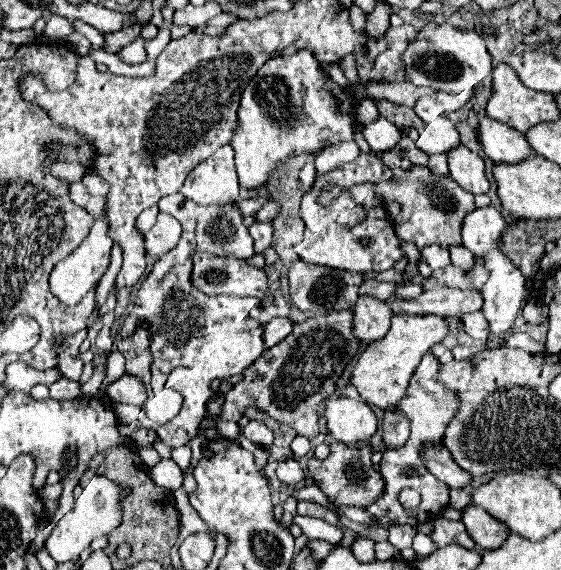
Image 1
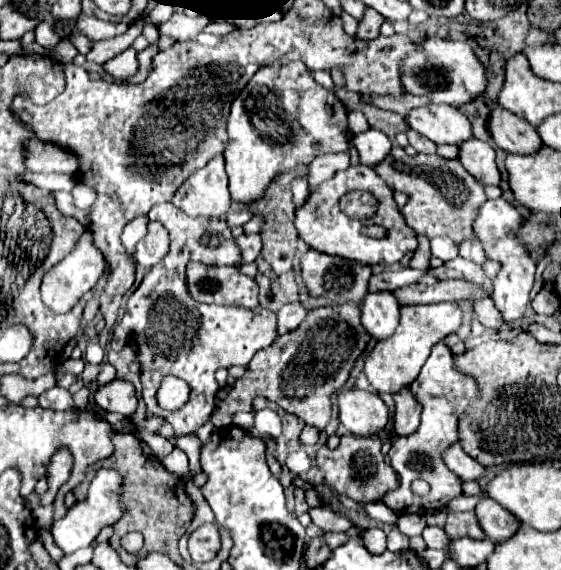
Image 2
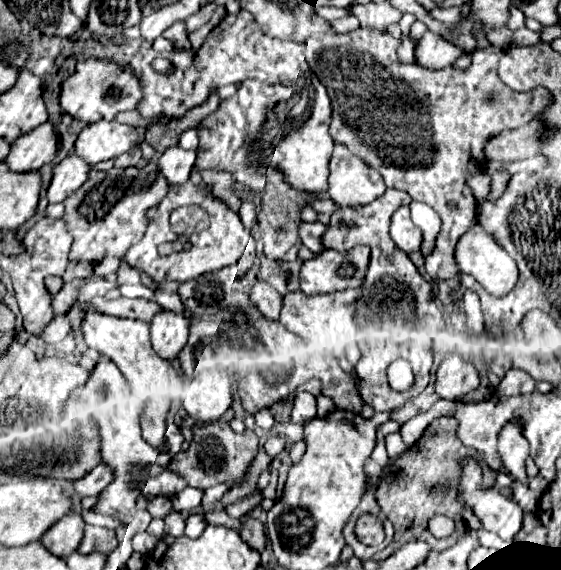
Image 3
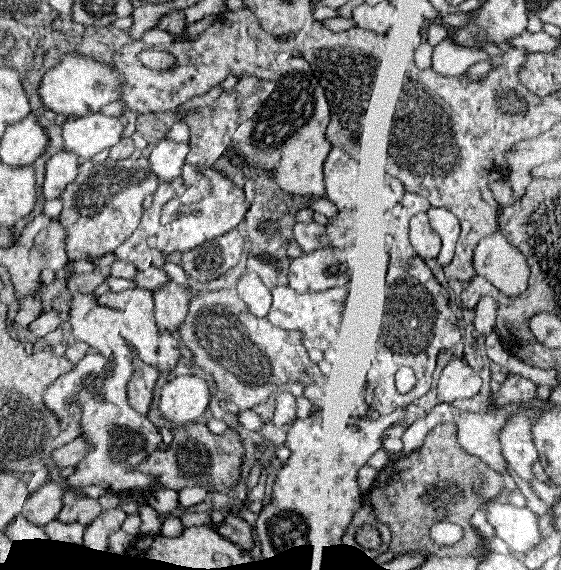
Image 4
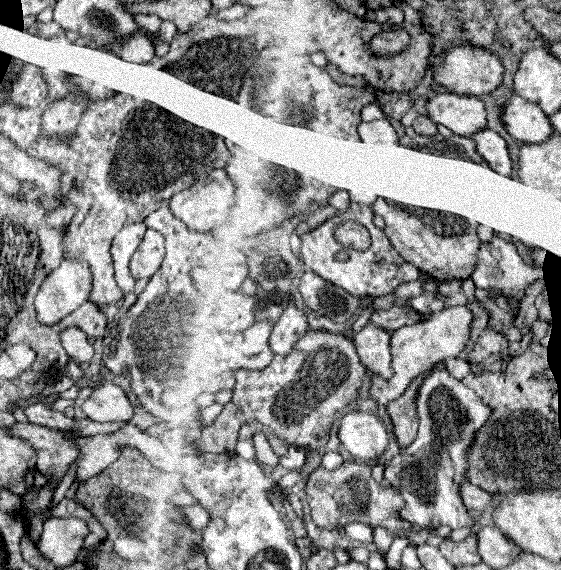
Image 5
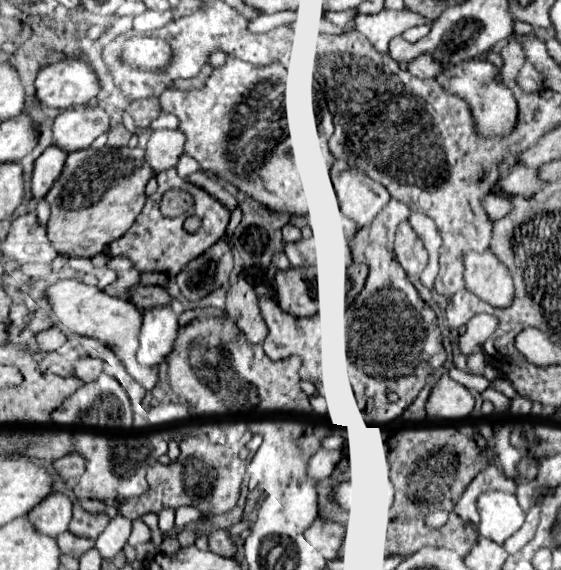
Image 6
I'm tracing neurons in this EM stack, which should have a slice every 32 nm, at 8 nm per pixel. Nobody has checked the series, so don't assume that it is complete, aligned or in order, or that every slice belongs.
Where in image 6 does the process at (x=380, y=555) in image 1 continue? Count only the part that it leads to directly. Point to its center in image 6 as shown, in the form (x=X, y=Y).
(x=151, y=520)

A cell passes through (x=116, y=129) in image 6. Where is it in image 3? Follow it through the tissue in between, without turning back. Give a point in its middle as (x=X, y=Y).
(x=127, y=160)

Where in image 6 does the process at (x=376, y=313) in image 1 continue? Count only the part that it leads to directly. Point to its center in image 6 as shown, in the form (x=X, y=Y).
(x=158, y=334)

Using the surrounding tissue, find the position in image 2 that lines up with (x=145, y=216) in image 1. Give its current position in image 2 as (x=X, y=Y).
(x=135, y=226)

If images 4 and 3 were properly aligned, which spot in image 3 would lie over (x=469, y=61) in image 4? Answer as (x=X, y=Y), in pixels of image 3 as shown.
(x=451, y=56)

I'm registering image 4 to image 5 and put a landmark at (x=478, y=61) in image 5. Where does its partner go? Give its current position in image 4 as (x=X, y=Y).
(x=60, y=82)

